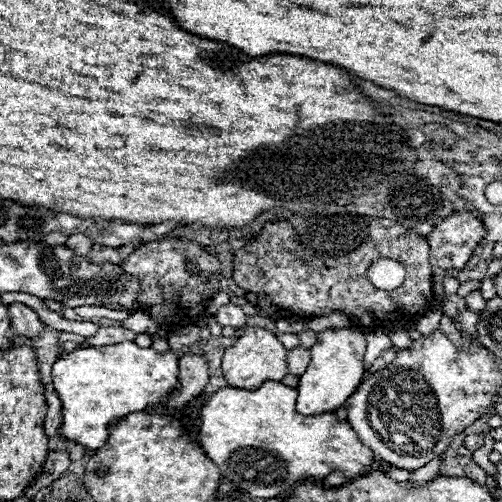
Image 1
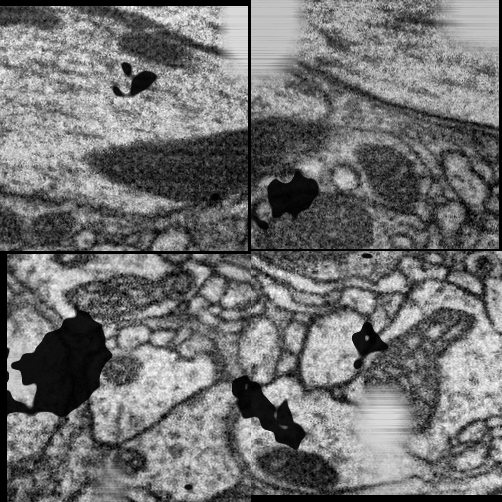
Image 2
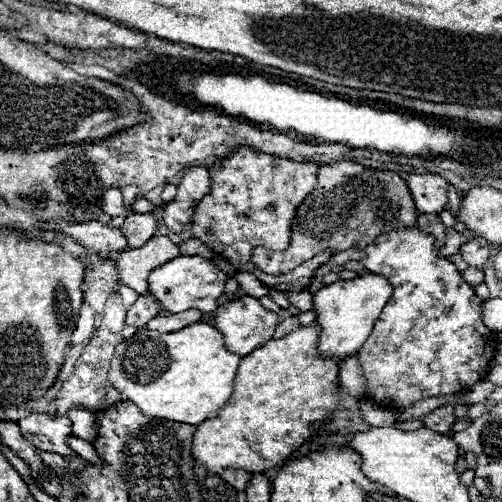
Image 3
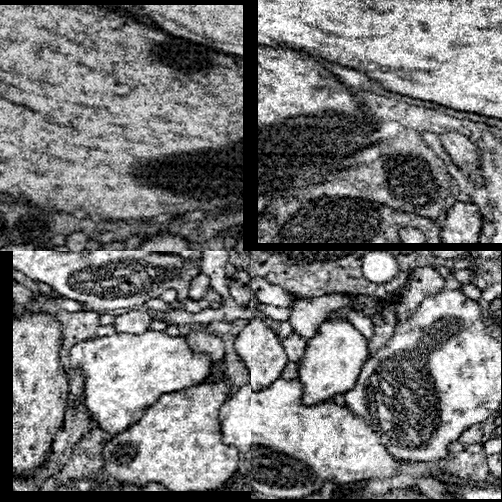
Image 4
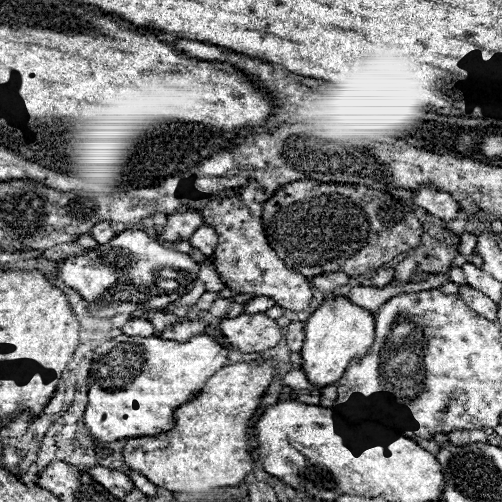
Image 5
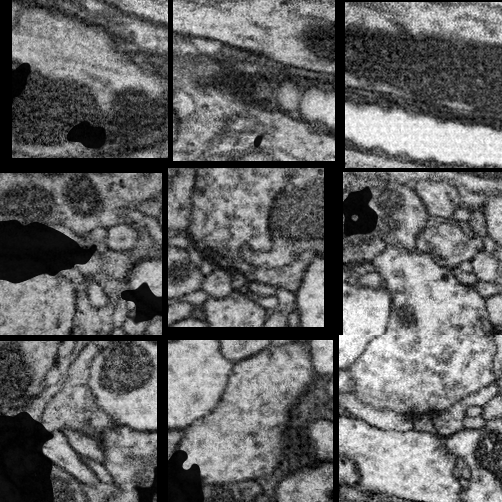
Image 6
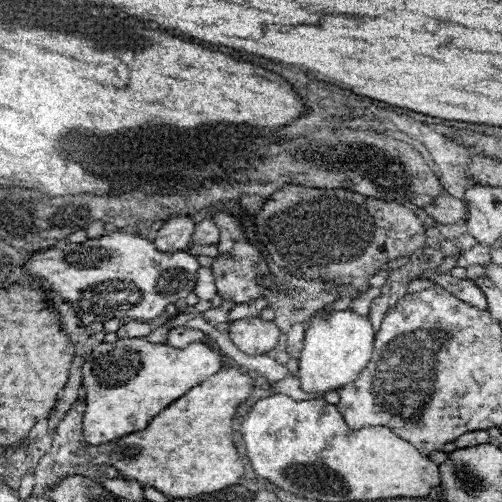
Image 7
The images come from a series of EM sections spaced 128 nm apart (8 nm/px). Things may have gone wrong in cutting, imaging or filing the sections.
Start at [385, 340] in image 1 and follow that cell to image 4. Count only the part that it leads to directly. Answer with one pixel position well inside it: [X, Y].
[364, 324]

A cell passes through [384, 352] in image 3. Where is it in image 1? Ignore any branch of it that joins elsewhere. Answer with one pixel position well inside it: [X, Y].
[408, 414]

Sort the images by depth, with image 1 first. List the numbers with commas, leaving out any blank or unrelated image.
1, 4, 2, 7, 5, 6, 3

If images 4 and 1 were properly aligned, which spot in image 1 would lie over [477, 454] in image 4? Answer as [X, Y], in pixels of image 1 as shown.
[479, 458]

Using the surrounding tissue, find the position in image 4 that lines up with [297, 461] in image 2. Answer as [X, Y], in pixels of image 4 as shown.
[296, 464]

